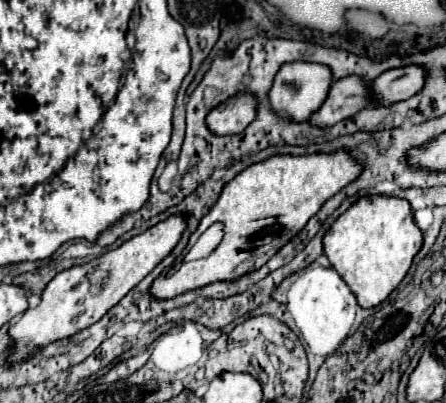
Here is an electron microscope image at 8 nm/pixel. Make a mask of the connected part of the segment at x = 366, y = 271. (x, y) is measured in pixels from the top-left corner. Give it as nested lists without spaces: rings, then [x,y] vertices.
[[[369,196],[355,202],[323,238],[325,256],[345,278],[361,308],[375,308],[405,280],[413,258],[423,246],[423,232],[415,224],[413,208],[395,196]]]

